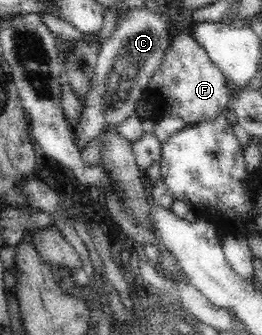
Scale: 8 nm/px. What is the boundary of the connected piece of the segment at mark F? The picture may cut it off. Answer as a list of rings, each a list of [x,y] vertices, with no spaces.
[[[190,28],[174,30],[170,44],[165,49],[159,67],[153,72],[144,94],[134,105],[139,122],[150,120],[152,109],[162,106],[165,116],[178,117],[187,126],[227,117],[231,109],[231,93],[225,74],[213,63],[209,54],[191,34]]]

